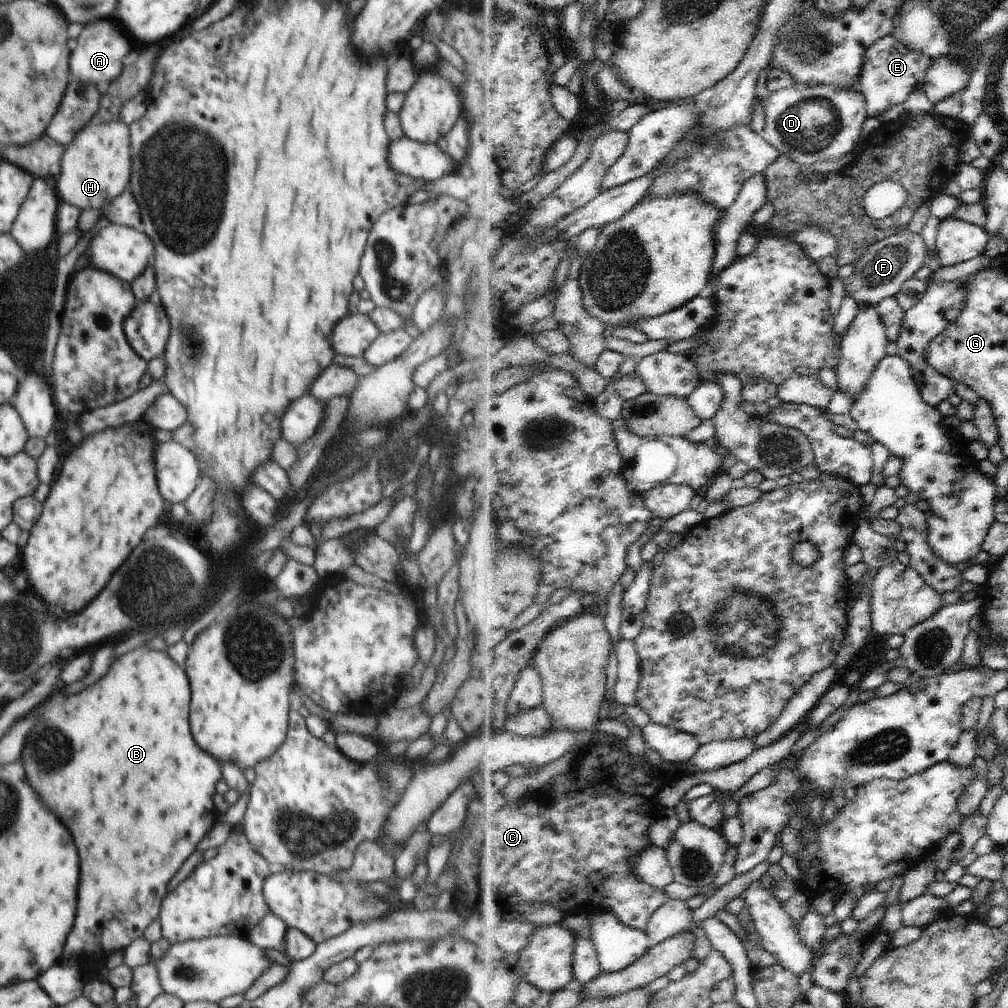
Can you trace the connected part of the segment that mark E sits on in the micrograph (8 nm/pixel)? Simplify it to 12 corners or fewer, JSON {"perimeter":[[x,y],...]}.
{"perimeter":[[896,32],[866,54],[870,117],[924,87],[930,56]]}

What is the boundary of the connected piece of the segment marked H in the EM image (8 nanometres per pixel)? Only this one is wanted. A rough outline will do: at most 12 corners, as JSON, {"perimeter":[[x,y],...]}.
{"perimeter":[[88,123],[62,154],[59,199],[103,210],[128,189],[129,125]]}

